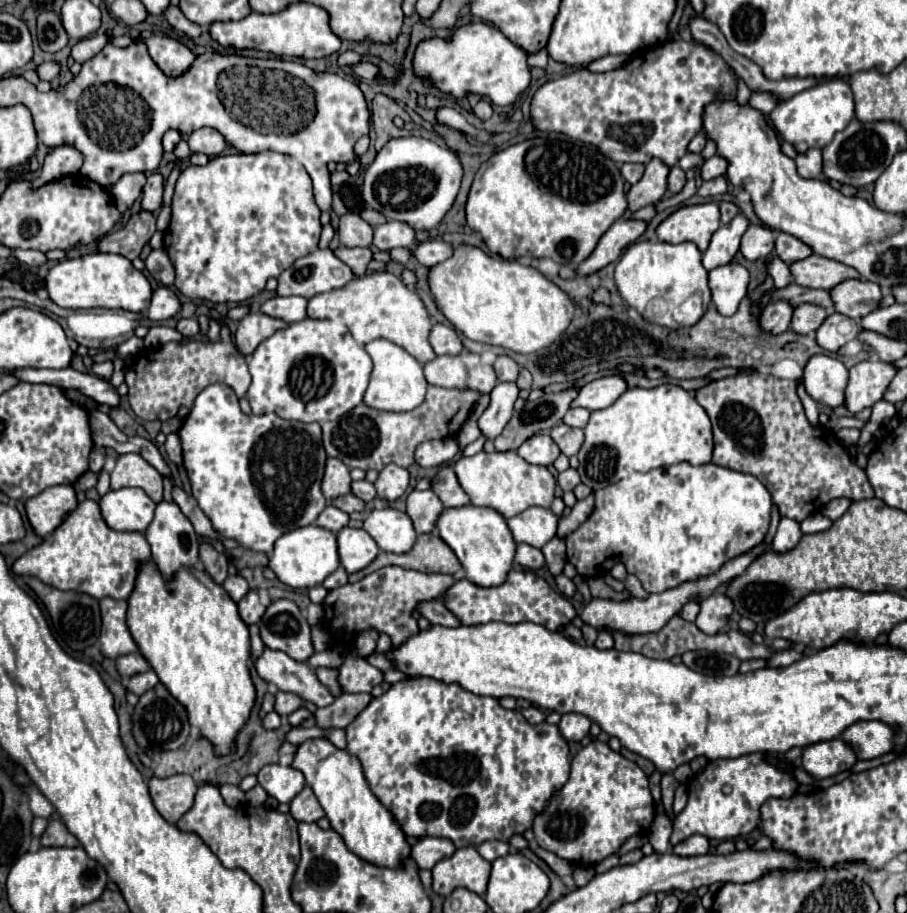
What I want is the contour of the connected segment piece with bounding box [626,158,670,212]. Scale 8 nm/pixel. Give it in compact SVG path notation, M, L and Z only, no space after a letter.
M658 158L650 160L646 164L646 172L640 178L640 182L636 182L626 194L628 210L636 212L636 210L640 210L644 206L656 204L666 192L666 176L668 176L668 172L670 172L670 168L664 166Z

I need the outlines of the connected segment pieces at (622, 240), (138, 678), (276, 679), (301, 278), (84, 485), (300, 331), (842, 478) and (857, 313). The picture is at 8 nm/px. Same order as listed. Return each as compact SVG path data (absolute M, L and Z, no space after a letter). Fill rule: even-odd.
M618 220L614 222L606 234L600 238L598 246L594 248L594 252L582 262L576 266L576 274L578 276L588 276L588 274L594 274L596 270L604 268L606 264L614 262L622 250L634 242L642 232L646 230L646 222L638 222L638 220Z
M148 670L148 672L144 672L144 674L136 674L136 676L132 676L132 678L128 680L126 690L134 692L136 696L140 696L140 694L144 694L146 690L150 690L150 688L156 686L156 684L158 684L158 676L156 676L156 672L154 672L154 670Z
M266 646L264 652L254 660L254 666L258 676L266 682L276 684L278 690L294 692L320 708L334 702L334 696L324 684L318 682L316 674L310 672L304 662L292 660L286 652Z
M330 248L314 250L304 258L298 258L278 278L276 296L304 296L312 298L320 292L330 292L344 286L354 278L354 272L334 256Z
M86 472L78 478L78 482L74 484L76 490L88 490L88 488L94 488L96 486L96 480L98 480L98 474L94 472Z
M302 320L296 324L290 324L284 330L278 330L276 334L272 334L270 338L266 338L256 350L254 354L250 354L248 358L248 368L252 374L252 382L248 388L248 400L252 406L252 414L268 414L274 412L284 420L296 420L296 422L326 422L326 420L336 420L342 414L346 414L348 410L356 408L362 402L364 390L368 386L368 376L372 370L372 360L368 356L368 352L364 350L364 346L360 346L348 328L340 328L334 326L334 320ZM300 364L318 364L312 372L306 372L306 376L300 376Z
M752 368L714 380L696 390L714 432L712 462L756 476L772 494L780 516L804 520L834 498L860 502L874 498L866 472L854 464L844 446L826 430L808 422L794 380L782 380Z
M850 278L834 286L830 292L834 312L840 312L848 318L862 318L878 308L880 302L880 286L868 280Z

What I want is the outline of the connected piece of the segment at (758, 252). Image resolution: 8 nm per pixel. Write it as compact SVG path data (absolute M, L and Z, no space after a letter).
M750 224L742 236L740 252L748 260L760 260L774 252L774 232L766 226Z

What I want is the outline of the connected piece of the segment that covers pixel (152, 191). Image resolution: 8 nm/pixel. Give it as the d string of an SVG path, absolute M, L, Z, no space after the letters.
M154 172L148 176L148 182L142 192L142 210L156 212L162 206L162 190L164 190L164 178L162 174Z

